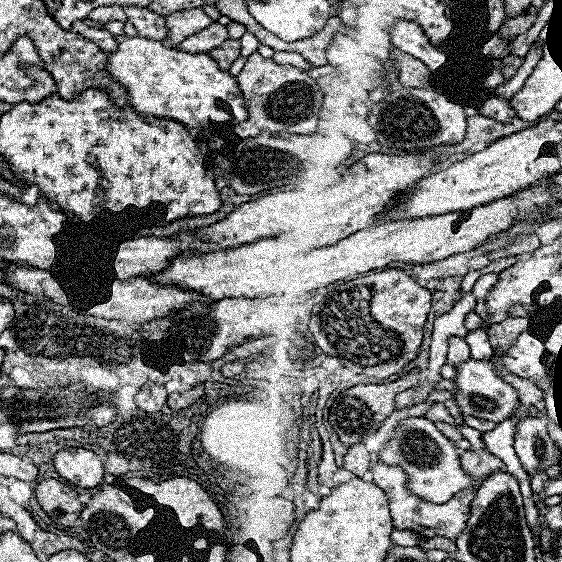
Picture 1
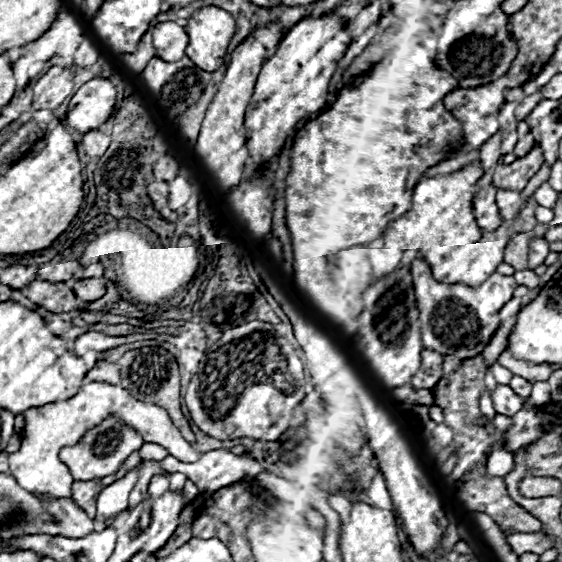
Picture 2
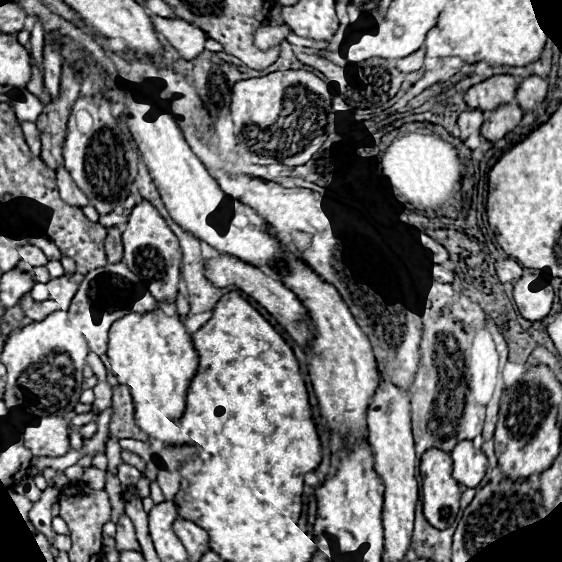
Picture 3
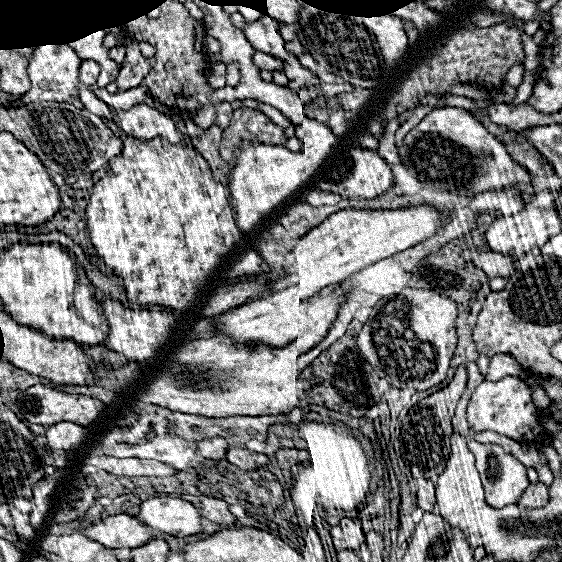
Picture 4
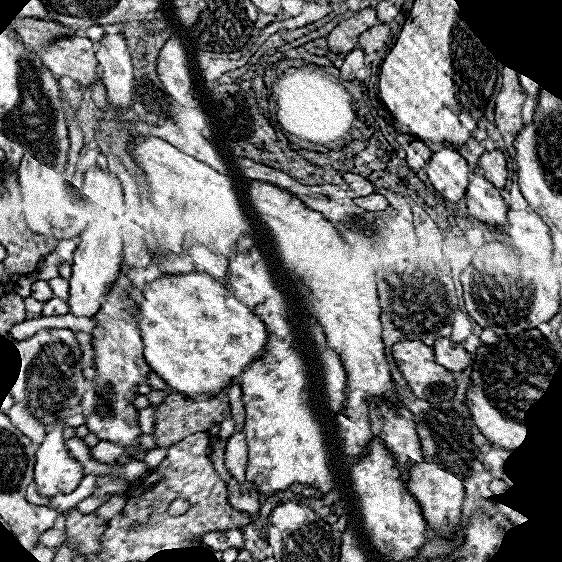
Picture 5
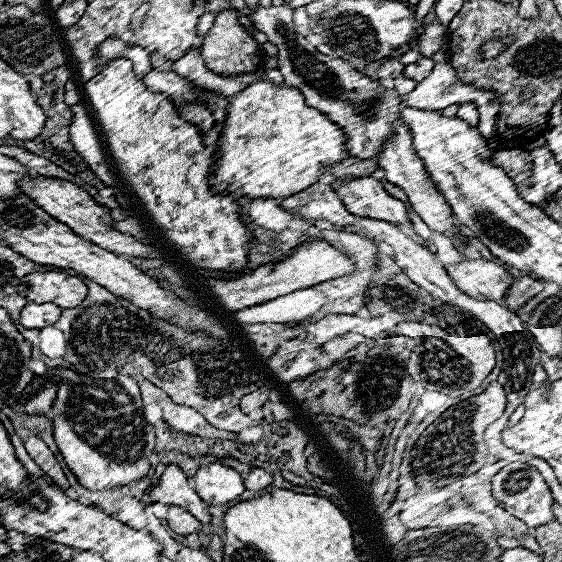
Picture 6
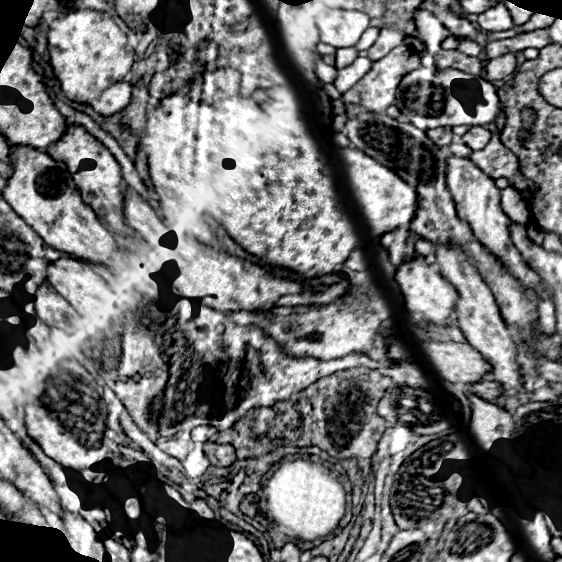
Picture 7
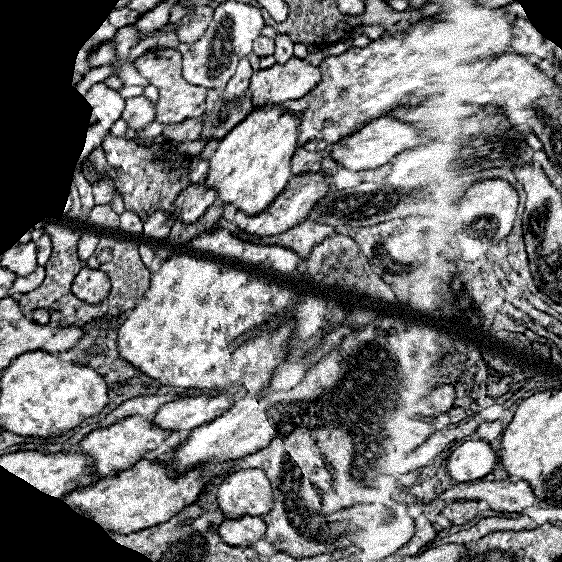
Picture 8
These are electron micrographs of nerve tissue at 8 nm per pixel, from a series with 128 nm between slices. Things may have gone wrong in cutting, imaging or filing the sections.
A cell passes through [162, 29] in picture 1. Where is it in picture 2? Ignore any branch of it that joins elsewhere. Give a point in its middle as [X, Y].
[513, 177]

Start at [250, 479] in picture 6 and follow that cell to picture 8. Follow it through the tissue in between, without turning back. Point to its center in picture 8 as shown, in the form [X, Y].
[489, 431]

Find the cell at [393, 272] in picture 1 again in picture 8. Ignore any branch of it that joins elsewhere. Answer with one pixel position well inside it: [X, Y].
[492, 208]

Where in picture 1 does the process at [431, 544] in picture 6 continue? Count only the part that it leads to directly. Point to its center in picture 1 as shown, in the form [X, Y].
[340, 549]

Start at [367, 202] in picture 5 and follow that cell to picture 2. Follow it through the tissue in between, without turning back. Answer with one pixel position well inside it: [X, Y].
[164, 169]

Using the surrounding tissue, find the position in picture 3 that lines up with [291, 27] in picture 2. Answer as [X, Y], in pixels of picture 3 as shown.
[379, 542]

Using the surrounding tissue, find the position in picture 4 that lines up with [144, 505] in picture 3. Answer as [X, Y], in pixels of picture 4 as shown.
[167, 102]

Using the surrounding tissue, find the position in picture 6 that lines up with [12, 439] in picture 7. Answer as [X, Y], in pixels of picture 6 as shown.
[67, 494]

